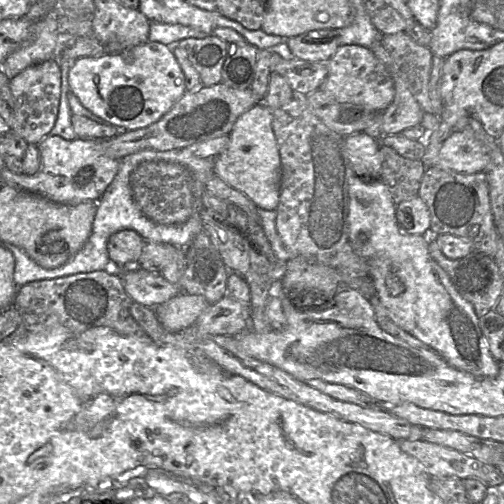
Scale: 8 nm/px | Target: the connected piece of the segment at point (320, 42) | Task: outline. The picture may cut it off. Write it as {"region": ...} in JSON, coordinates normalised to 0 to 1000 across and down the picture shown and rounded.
{"region":[[[625,65],[569,75],[565,85],[585,115],[613,123],[649,123],[673,93],[667,77],[631,75]]]}

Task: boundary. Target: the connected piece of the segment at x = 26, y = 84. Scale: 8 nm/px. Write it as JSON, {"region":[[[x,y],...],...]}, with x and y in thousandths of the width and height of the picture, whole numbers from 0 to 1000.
{"region":[[[99,115],[56,133],[20,157],[18,173],[26,192],[24,246],[16,256],[4,258],[26,262],[56,286],[75,288],[99,268],[115,228],[121,181],[115,121]]]}

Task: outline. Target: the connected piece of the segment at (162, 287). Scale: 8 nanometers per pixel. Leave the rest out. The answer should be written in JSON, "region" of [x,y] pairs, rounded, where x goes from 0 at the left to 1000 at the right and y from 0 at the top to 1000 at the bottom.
{"region":[[[272,528],[238,542],[246,573],[272,601],[306,611],[359,581],[359,571],[327,556],[319,544]]]}

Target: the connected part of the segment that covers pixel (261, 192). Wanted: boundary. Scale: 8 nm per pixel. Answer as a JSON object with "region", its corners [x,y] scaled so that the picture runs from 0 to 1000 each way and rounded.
{"region":[[[522,204],[480,226],[454,264],[454,288],[427,312],[427,345],[488,387],[512,413],[548,417],[554,403],[560,331],[540,254],[540,220]]]}

